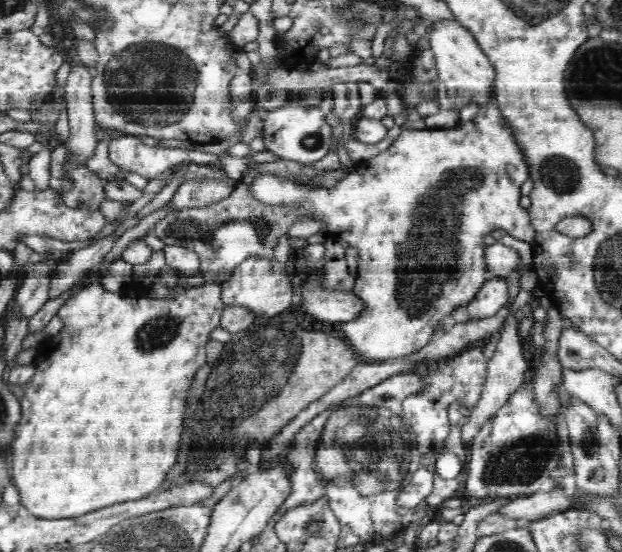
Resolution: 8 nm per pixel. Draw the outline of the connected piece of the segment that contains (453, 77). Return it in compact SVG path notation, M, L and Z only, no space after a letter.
M452 19L436 20L430 27L429 34L430 48L435 55L438 70L436 83L439 109L459 111L470 101L480 106L485 104L492 95L491 89L495 80L494 64L484 54L472 32L458 20Z

